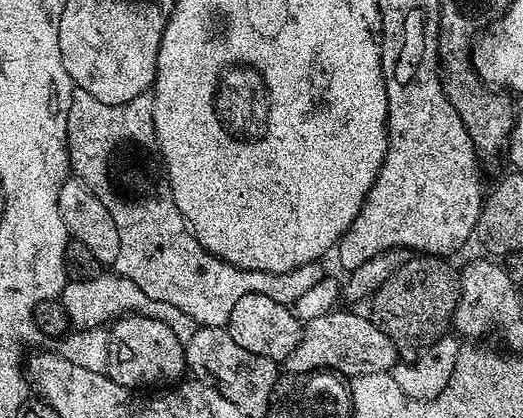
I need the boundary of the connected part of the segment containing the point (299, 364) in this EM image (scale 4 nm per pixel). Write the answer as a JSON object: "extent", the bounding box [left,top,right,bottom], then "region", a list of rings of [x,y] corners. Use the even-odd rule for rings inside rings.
{"extent":[284,310,400,378],"region":[[[333,310],[307,321],[296,350],[292,350],[284,362],[285,371],[308,373],[326,369],[346,378],[390,372],[399,361],[400,353],[383,331],[369,317],[363,316]]]}

